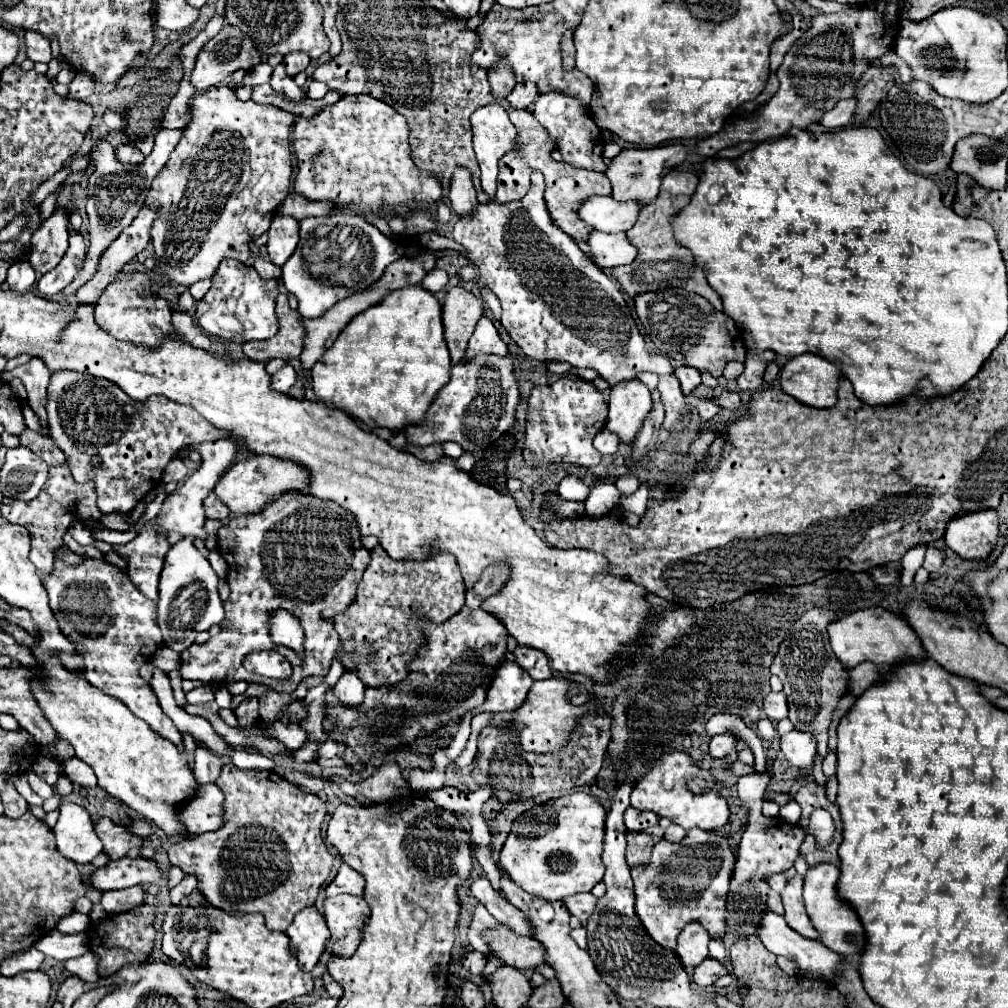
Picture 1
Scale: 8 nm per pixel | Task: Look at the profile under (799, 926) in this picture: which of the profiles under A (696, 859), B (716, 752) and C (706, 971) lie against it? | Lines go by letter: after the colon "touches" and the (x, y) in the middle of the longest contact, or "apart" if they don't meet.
A: apart
B: apart
C: apart

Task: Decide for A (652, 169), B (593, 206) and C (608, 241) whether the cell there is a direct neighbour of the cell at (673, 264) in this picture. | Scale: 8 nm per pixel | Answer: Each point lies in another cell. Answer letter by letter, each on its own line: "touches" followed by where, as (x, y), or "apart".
A: touches (660, 186)
B: touches (635, 221)
C: touches (636, 254)

